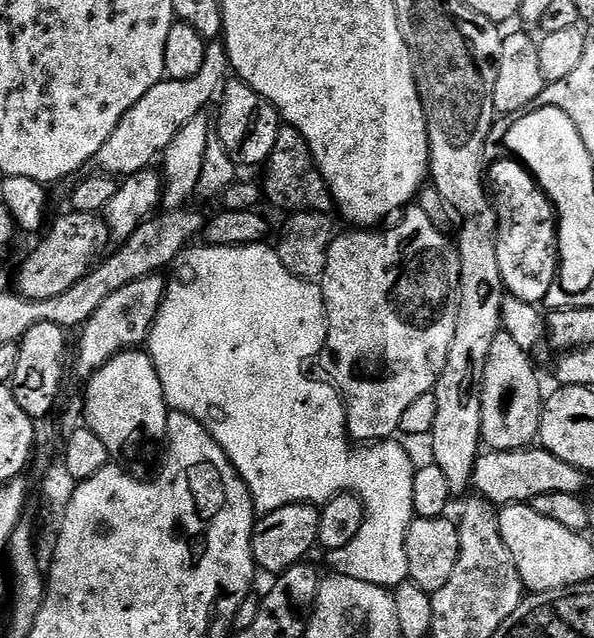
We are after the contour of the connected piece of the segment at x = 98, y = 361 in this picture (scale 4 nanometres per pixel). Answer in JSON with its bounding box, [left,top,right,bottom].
[75,274,164,380]

